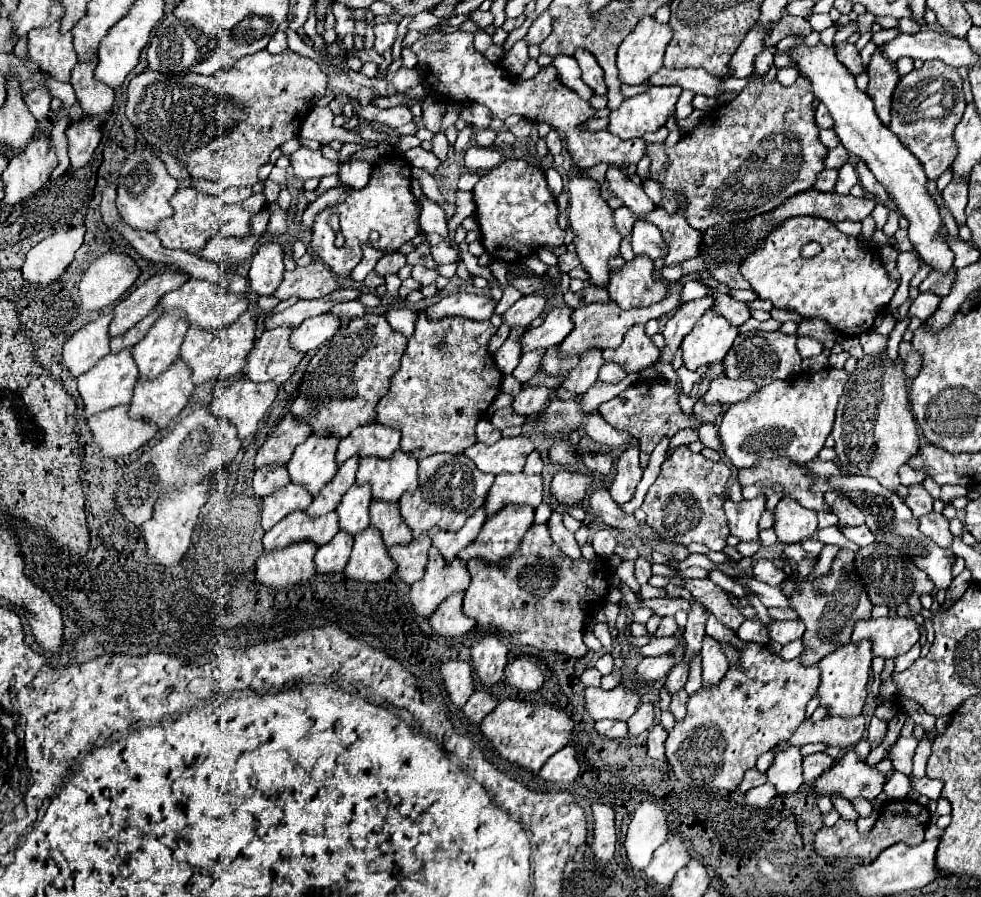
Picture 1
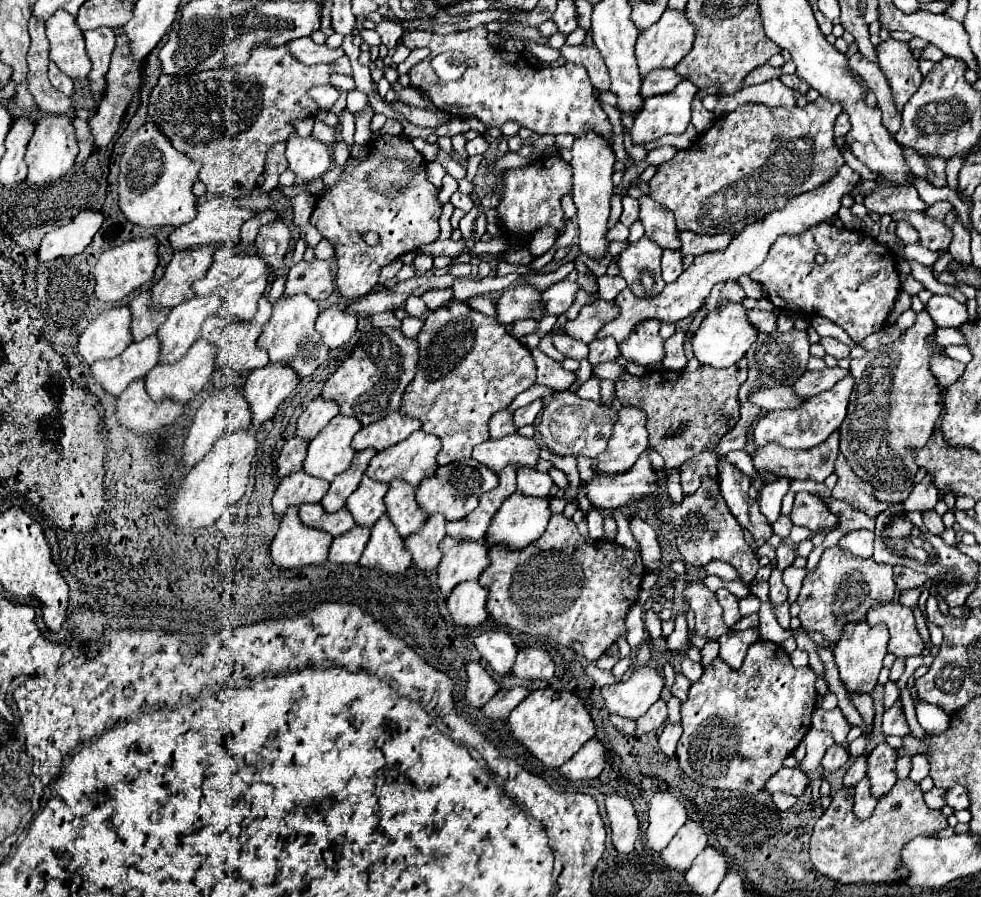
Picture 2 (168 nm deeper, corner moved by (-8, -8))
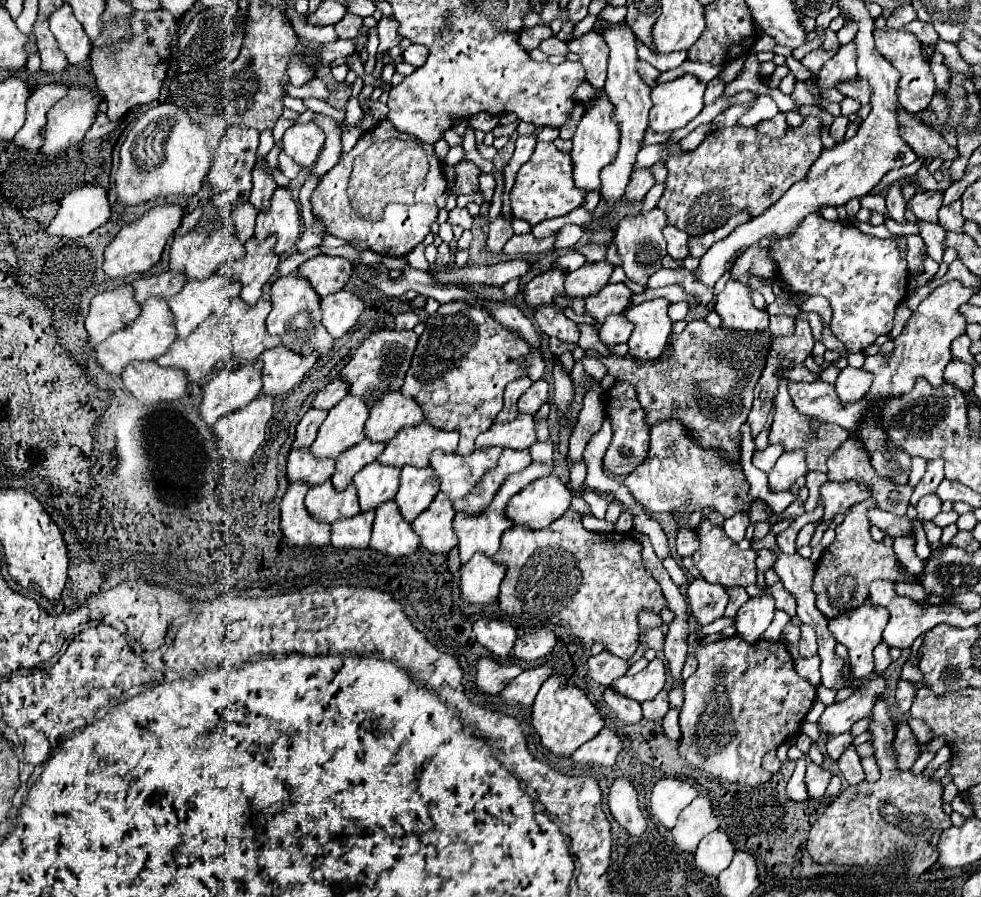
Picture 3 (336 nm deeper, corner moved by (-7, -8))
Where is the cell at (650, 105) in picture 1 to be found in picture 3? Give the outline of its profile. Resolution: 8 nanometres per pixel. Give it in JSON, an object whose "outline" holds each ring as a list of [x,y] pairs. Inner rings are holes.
{"outline":[[[684,75],[676,81],[652,89],[650,129],[664,133],[688,125],[704,107],[706,83],[696,75]]]}

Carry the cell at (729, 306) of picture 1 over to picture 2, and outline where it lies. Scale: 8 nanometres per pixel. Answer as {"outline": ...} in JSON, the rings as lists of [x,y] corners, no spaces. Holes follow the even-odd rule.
{"outline":[[[749,309],[747,311],[749,323],[759,329],[761,333],[771,333],[775,331],[775,315],[769,311],[759,311],[759,309]]]}

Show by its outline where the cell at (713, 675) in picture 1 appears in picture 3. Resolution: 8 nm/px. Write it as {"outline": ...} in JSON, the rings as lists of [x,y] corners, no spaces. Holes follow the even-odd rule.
{"outline":[[[762,593],[758,597],[748,599],[738,615],[736,615],[736,631],[738,635],[746,641],[746,643],[754,643],[758,641],[760,633],[766,631],[766,627],[772,621],[772,611],[774,611],[774,599],[768,593]]]}

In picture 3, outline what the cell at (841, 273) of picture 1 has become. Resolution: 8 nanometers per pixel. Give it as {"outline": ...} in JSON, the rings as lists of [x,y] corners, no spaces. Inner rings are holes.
{"outline":[[[810,213],[792,235],[774,245],[778,277],[792,293],[824,295],[834,311],[832,333],[850,353],[872,345],[878,335],[892,331],[894,311],[906,297],[908,265],[894,239],[878,239],[840,221],[826,221],[820,213]]]}

